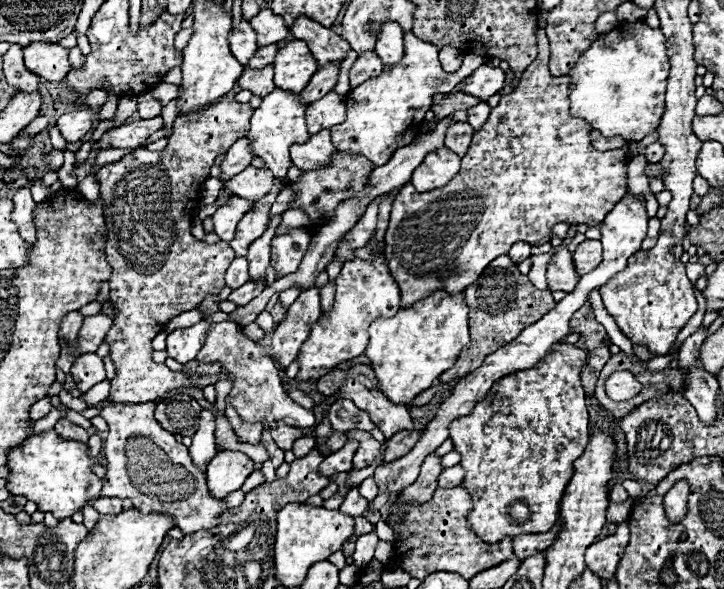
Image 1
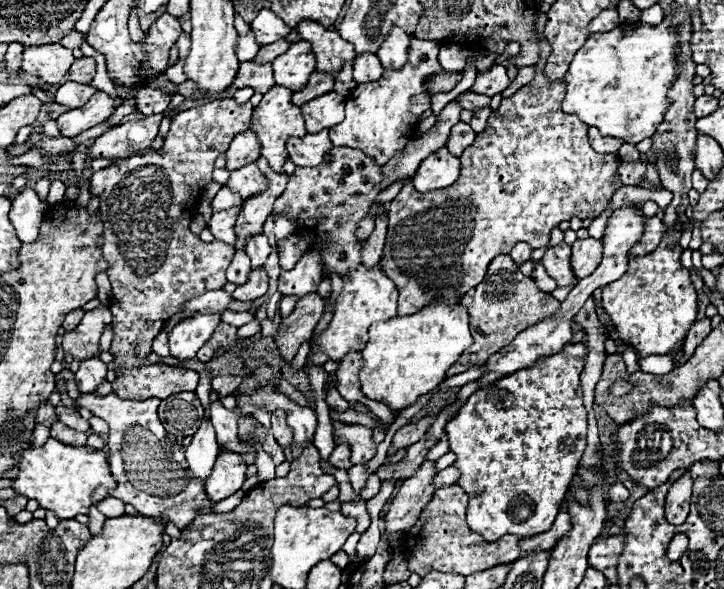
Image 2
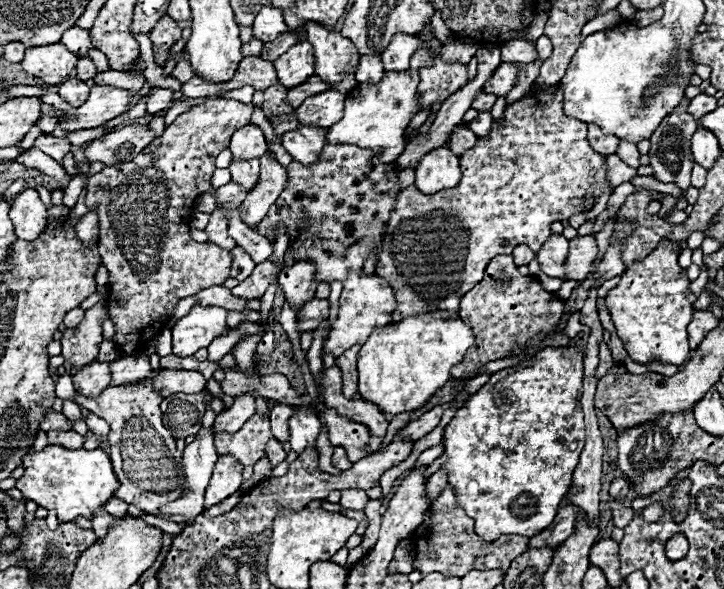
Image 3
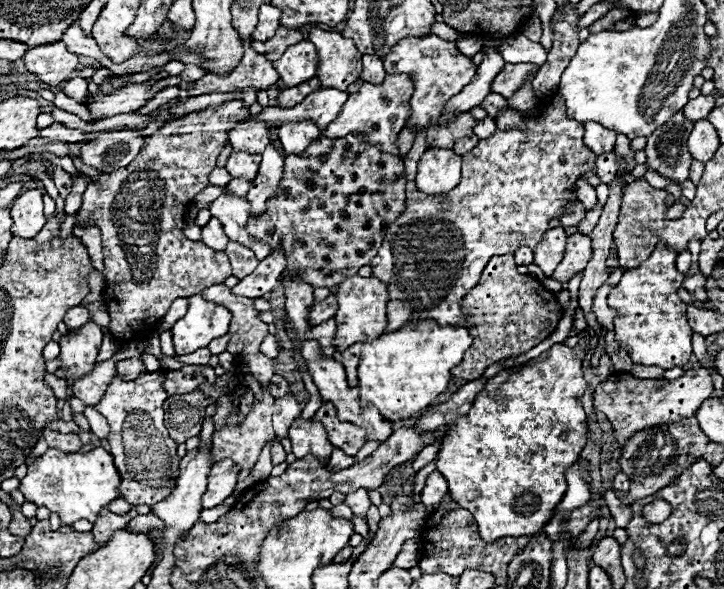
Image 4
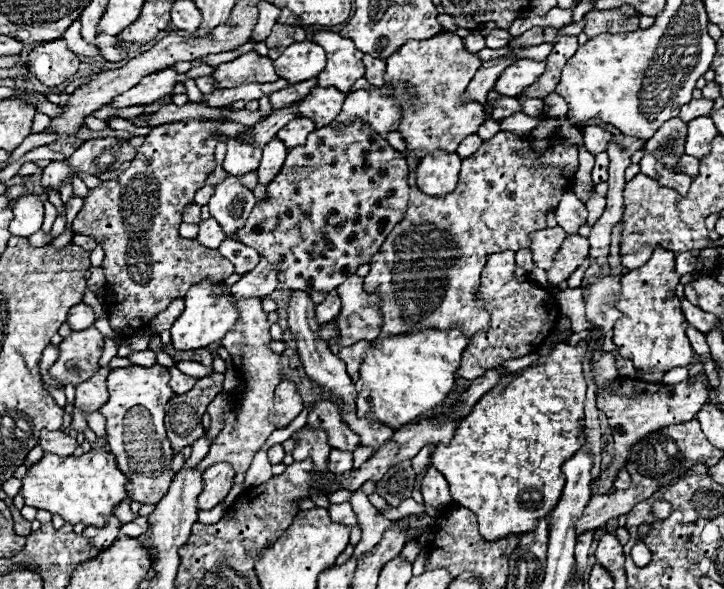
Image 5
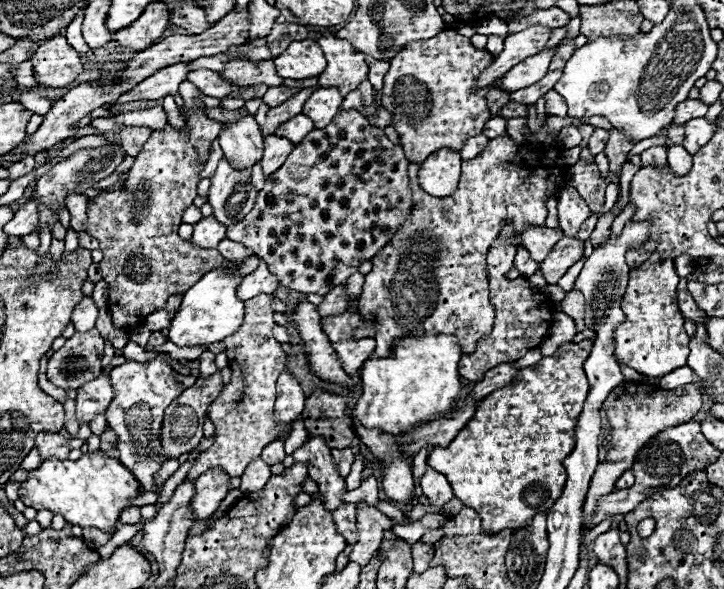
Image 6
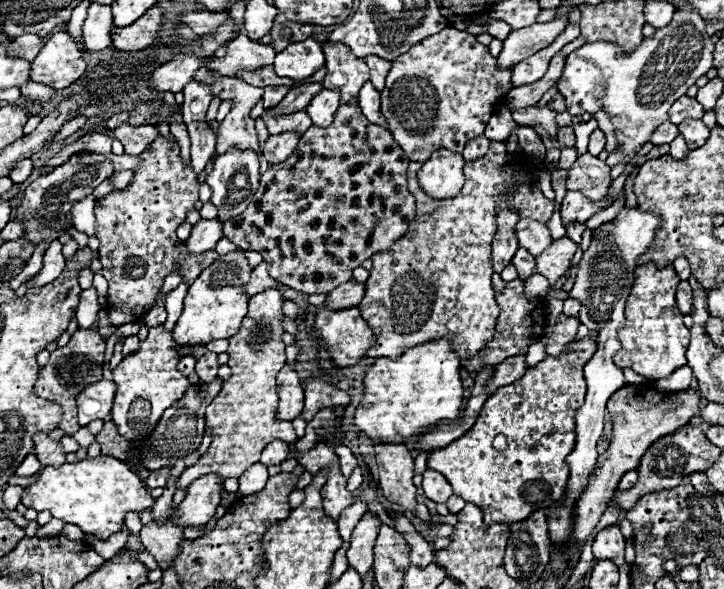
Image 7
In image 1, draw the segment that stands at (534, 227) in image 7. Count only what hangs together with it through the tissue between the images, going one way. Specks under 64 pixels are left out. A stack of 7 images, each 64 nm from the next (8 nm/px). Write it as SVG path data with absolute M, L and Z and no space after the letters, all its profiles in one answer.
M562 248L558 250L550 264L548 264L548 272L546 272L546 280L548 280L548 288L552 292L562 290L562 292L572 292L580 280L580 276L574 270L574 262L572 262L572 254Z

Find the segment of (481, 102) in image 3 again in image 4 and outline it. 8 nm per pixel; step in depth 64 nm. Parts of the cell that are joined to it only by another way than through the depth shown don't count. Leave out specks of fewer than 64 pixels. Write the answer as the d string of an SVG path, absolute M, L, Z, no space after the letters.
M488 94L488 96L482 100L480 108L486 110L490 116L496 116L496 112L498 112L500 108L508 108L508 100L502 98L500 94Z

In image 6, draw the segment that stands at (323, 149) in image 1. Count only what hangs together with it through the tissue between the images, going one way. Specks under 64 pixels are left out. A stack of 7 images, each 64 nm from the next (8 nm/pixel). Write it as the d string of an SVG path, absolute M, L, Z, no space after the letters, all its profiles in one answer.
M298 114L290 122L284 122L274 134L288 138L292 144L298 144L302 142L302 138L306 138L310 130L314 130L314 122L310 122L310 118L306 118L304 114Z

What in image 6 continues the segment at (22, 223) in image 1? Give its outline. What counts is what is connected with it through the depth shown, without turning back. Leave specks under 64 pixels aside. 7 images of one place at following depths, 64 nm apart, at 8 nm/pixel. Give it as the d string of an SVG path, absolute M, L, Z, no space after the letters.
M28 200L28 202L20 204L14 218L6 224L4 232L8 236L18 236L18 238L28 236L38 228L38 220L40 220L38 218L38 204L34 200Z

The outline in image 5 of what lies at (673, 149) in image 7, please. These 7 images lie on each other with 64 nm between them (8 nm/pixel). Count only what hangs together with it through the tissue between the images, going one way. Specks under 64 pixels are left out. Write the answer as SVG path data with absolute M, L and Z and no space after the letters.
M686 154L686 156L680 158L680 166L682 166L684 174L696 178L696 176L698 176L698 170L700 170L700 160L694 158L694 156L688 156L688 154Z

